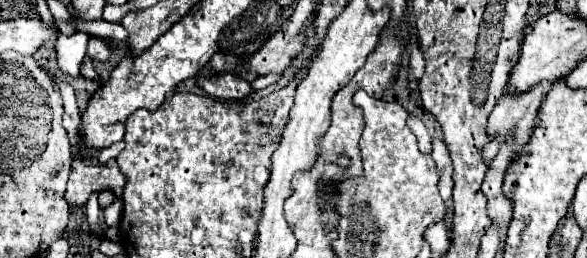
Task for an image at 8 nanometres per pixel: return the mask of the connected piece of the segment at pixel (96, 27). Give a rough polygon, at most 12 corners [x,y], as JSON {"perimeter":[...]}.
{"perimeter":[[102,19],[76,20],[76,31],[100,38],[121,39],[128,33],[120,23]]}

